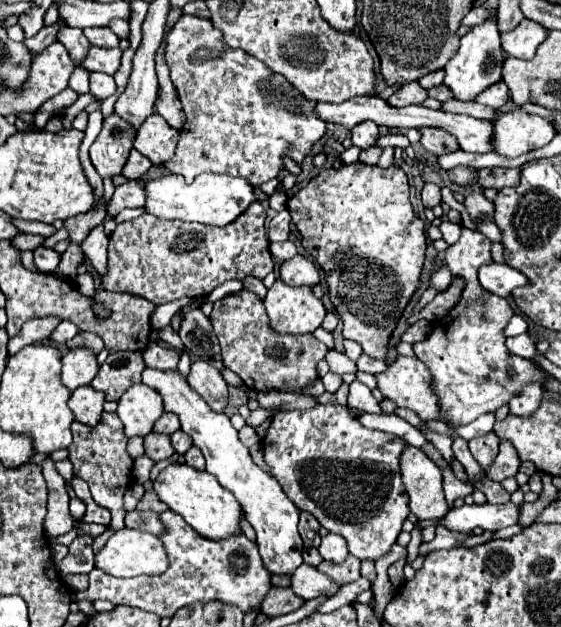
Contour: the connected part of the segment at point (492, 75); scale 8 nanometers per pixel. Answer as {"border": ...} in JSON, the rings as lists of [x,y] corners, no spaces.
{"border":[[[490,18],[484,24],[474,26],[466,36],[462,36],[456,56],[444,66],[446,70],[444,86],[452,92],[456,100],[474,102],[480,92],[484,92],[488,86],[496,84],[502,78],[502,62],[504,62],[504,56],[500,52],[498,24],[494,18]]]}

